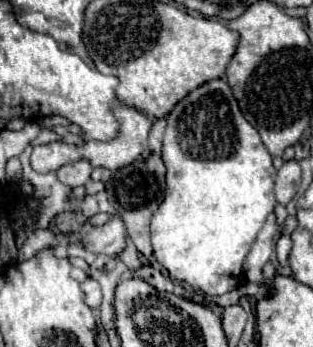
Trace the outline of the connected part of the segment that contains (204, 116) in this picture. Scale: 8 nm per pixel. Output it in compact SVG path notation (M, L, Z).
M213 79L191 91L167 115L163 139L163 161L167 167L167 191L151 219L151 241L155 259L169 271L171 279L187 281L205 295L223 295L241 283L243 259L249 253L267 215L275 207L275 167L259 133L243 117L225 79Z

